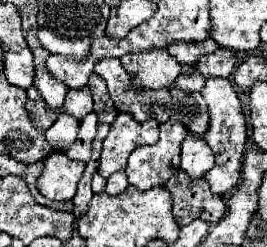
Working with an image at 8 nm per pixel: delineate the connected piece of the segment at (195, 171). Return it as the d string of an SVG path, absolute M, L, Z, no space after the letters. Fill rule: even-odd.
M192 132L184 138L180 156L182 156L180 168L184 172L188 172L190 178L202 178L202 174L206 170L210 170L212 168L212 162L214 162L212 150L206 144L206 140L202 136L192 134Z

